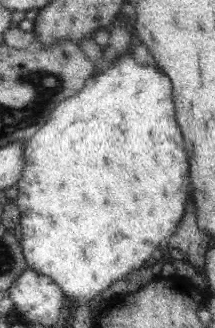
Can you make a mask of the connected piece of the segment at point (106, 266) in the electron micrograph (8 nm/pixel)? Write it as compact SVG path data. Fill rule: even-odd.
M120 55L121 61L112 65L106 72L99 71L90 76L84 88L74 96L69 97L52 112L50 119L39 132L36 132L32 139L26 142L24 148L25 168L17 185L19 191L16 203L20 209L21 226L24 231L24 238L21 241L21 248L26 262L36 274L47 276L53 280L62 291L63 297L74 306L74 308L90 308L102 292L106 292L112 284L128 280L128 276L134 270L140 270L148 264L150 258L158 255L160 249L172 239L182 222L187 205L186 198L189 198L190 168L188 168L188 151L185 146L184 136L180 132L180 126L175 114L175 105L171 91L171 82L155 66L143 66L130 55Z

